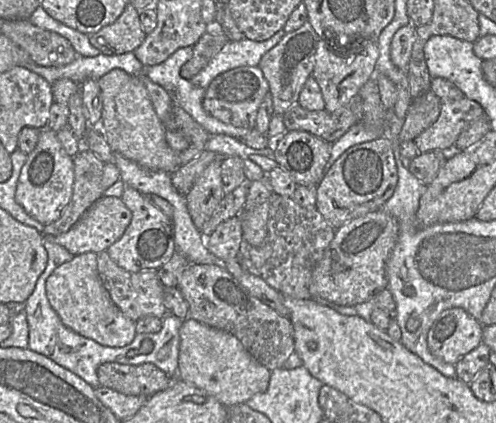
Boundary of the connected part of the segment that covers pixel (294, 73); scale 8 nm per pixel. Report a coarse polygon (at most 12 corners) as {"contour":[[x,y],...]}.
{"contour":[[310,22],[261,58],[274,114],[297,104],[319,35]]}

